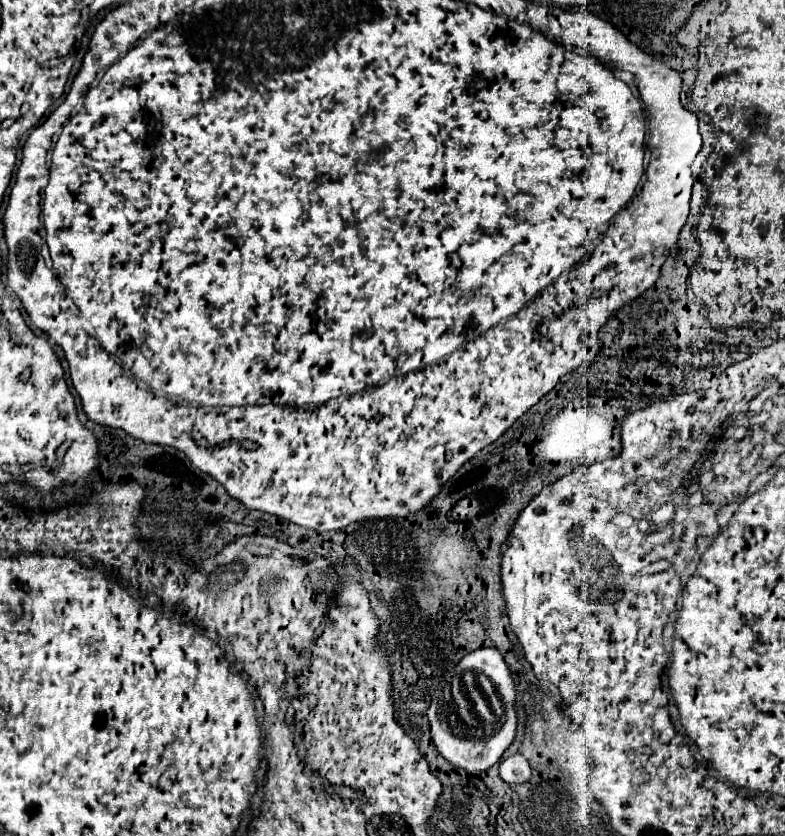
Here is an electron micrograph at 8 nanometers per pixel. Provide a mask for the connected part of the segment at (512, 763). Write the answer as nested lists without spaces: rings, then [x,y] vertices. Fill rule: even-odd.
[[[514,754],[514,756],[506,758],[506,760],[500,764],[498,774],[500,774],[500,778],[502,778],[508,786],[514,788],[514,786],[526,782],[526,780],[530,778],[532,770],[530,770],[528,760],[526,760],[522,754]]]

